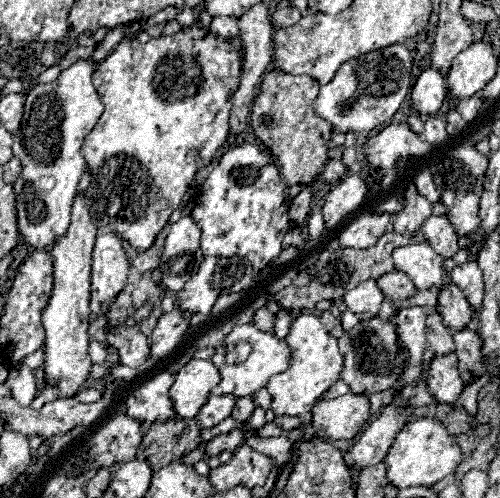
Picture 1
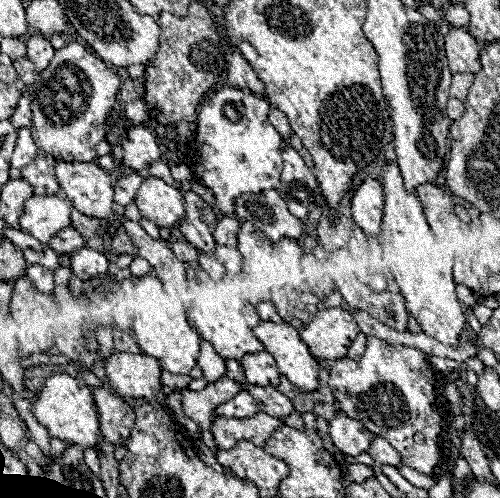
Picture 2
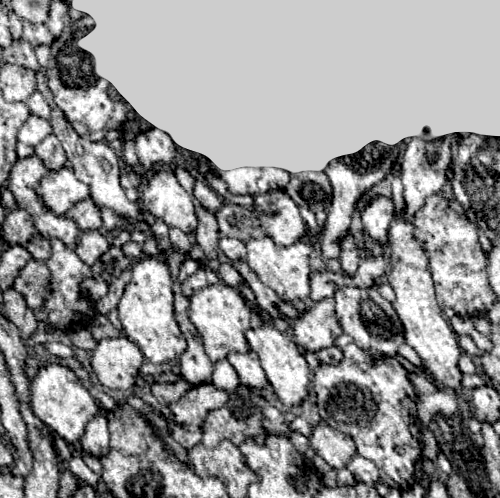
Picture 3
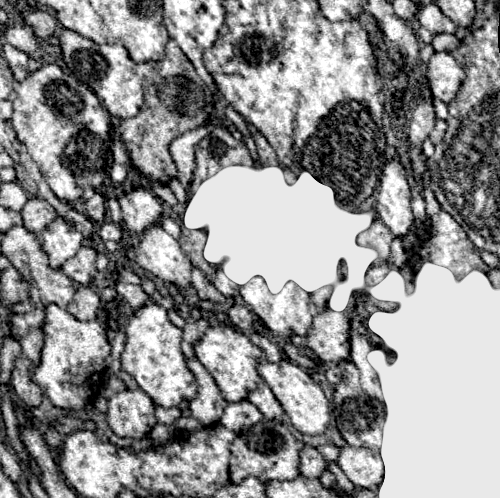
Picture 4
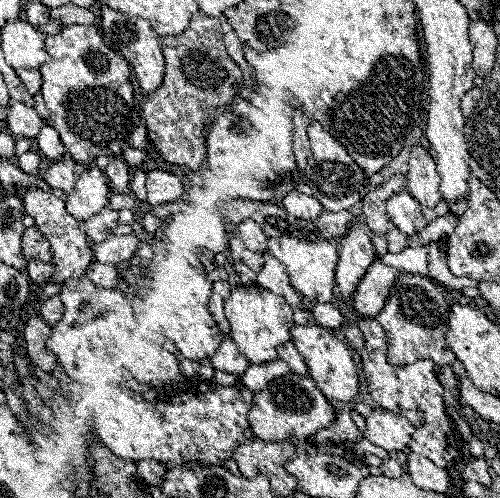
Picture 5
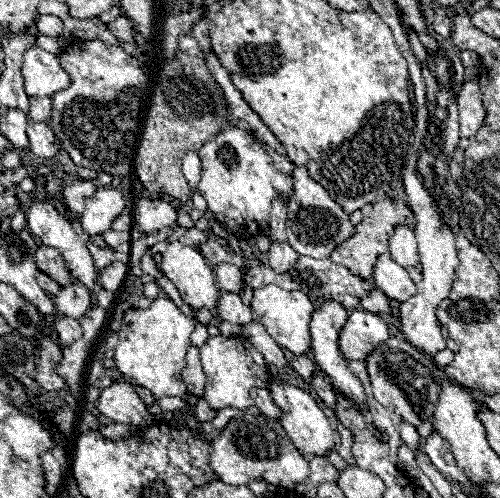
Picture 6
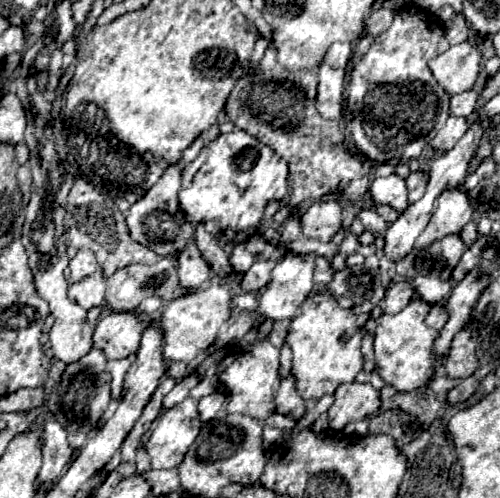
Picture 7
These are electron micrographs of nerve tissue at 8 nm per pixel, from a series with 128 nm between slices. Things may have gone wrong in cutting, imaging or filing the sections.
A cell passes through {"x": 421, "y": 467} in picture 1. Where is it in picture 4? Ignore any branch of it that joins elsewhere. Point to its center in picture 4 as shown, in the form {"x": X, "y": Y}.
{"x": 193, "y": 464}

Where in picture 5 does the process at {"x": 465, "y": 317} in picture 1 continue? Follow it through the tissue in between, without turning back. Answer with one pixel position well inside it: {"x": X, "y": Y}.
{"x": 36, "y": 247}

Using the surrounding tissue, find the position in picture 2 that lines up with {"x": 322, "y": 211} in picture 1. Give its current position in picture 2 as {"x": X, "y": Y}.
{"x": 152, "y": 143}

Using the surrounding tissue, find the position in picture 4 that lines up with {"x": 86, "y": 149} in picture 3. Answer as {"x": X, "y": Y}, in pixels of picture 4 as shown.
{"x": 63, "y": 208}

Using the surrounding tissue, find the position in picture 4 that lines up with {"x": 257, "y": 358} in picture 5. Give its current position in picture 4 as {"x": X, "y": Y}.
{"x": 236, "y": 401}

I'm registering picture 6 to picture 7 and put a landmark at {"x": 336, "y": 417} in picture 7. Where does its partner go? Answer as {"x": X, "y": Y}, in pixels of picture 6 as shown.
{"x": 145, "y": 417}

